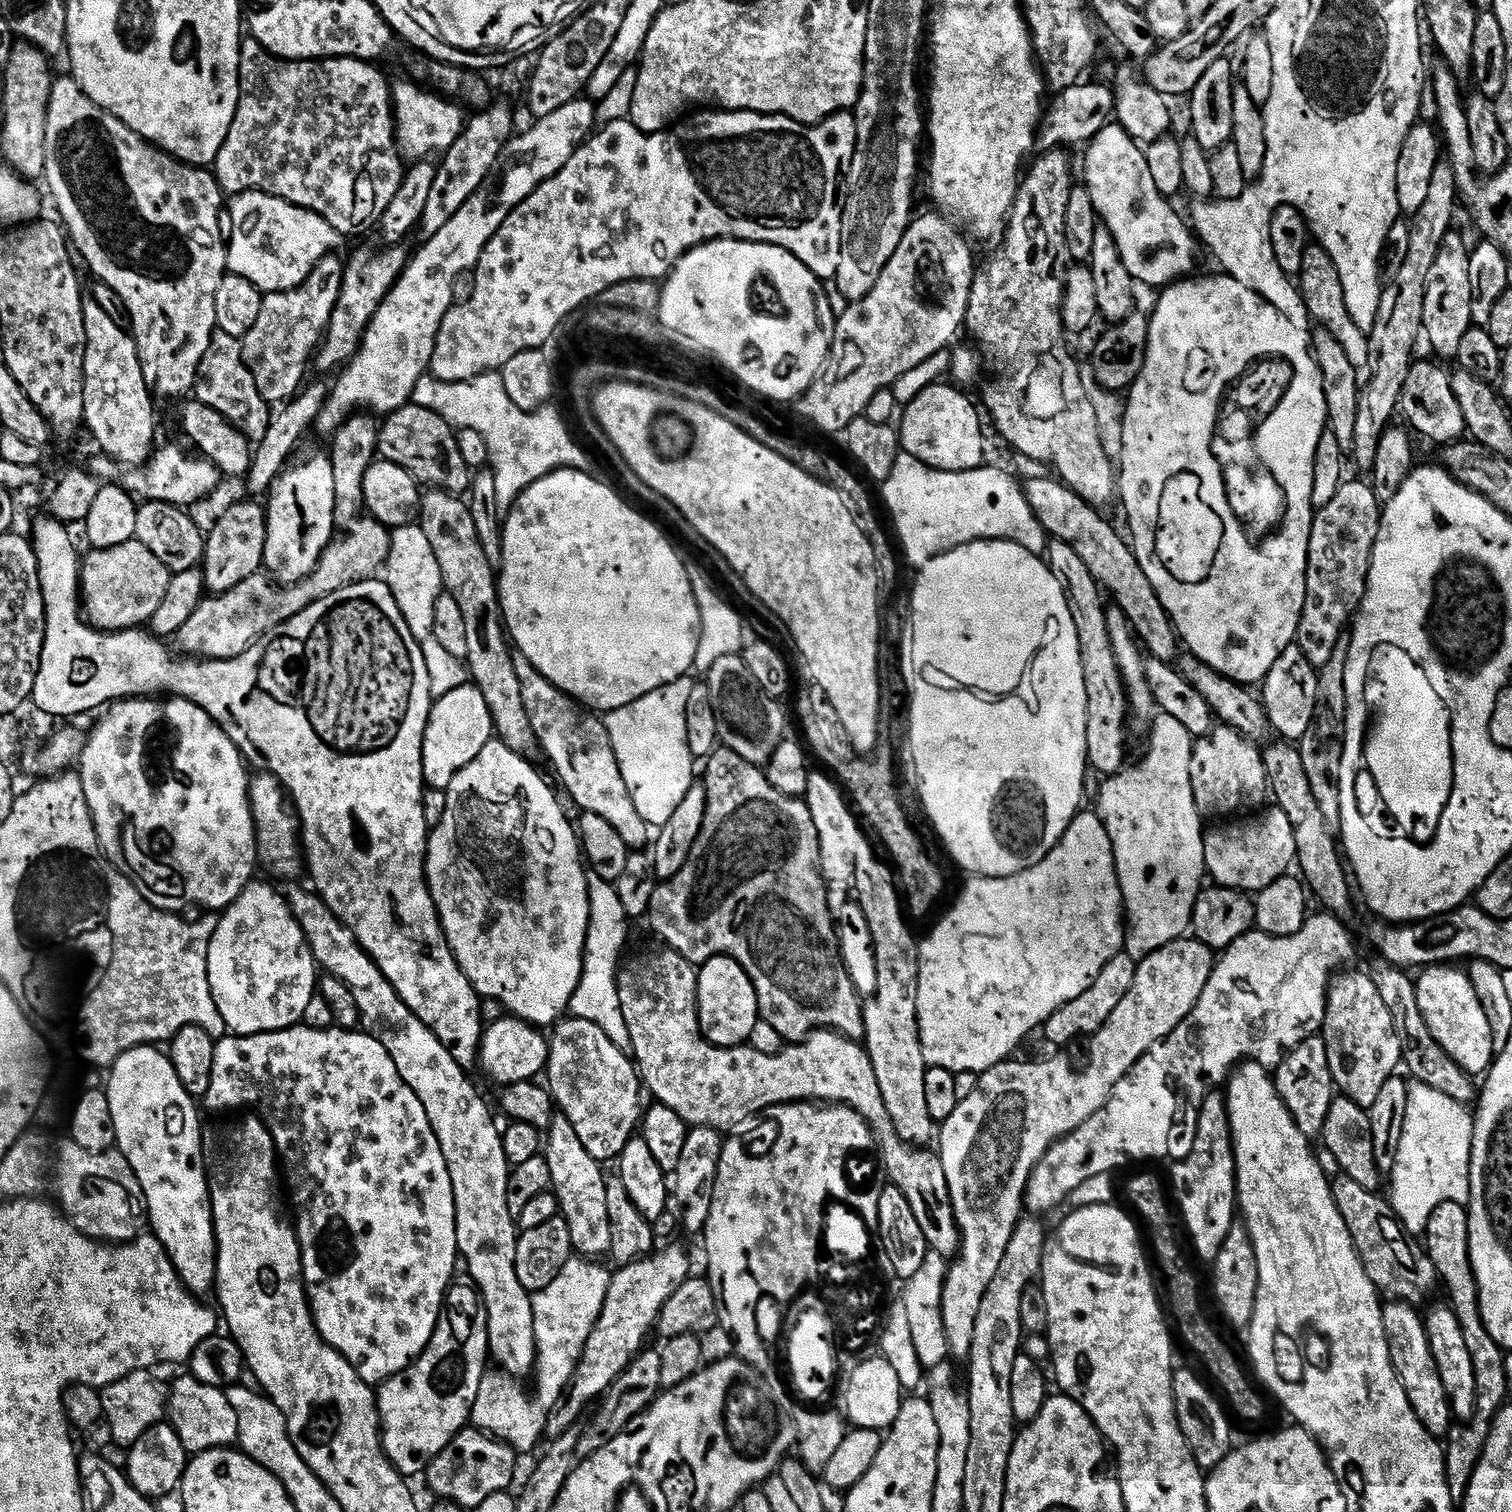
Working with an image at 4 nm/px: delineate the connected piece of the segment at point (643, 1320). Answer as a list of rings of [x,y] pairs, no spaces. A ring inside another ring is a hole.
[[[676,1244],[662,1248],[653,1251],[651,1256],[643,1256],[641,1260],[617,1267],[612,1272],[602,1314],[582,1350],[582,1358],[572,1376],[572,1383],[546,1418],[543,1435],[545,1441],[556,1440],[566,1434],[566,1430],[581,1423],[580,1415],[588,1407],[591,1409],[611,1389],[612,1383],[628,1369],[629,1362],[640,1355],[645,1347],[644,1339],[653,1335],[662,1306],[670,1298],[670,1294],[674,1294],[674,1290],[678,1290],[678,1286],[689,1279],[691,1272],[688,1271],[692,1264],[688,1261],[687,1254]]]

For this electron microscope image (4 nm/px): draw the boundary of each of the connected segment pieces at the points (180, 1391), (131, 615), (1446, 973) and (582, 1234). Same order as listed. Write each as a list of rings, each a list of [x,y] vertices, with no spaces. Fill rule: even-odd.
[[[184,1374],[181,1380],[170,1384],[166,1416],[178,1438],[182,1438],[182,1446],[190,1454],[211,1448],[231,1448],[238,1441],[238,1417],[234,1414],[234,1406],[230,1406],[227,1391],[206,1386],[206,1382],[198,1382],[191,1374]]]
[[[137,540],[122,542],[122,546],[92,550],[89,553],[89,556],[83,557],[80,566],[80,590],[88,623],[102,632],[123,632],[126,628],[147,625],[154,610],[158,610],[158,605],[162,603],[162,598],[166,598],[166,586],[170,586],[174,573],[162,566],[162,562],[158,562],[158,558],[154,558],[154,554],[150,554],[150,550],[146,550],[146,546],[142,546],[142,542]]]
[[[1438,964],[1425,967],[1415,981],[1418,1010],[1422,1010],[1422,1018],[1426,1018],[1426,1026],[1430,1026],[1434,1042],[1438,1042],[1438,1046],[1442,1046],[1442,1050],[1446,1050],[1446,1054],[1450,1054],[1450,1058],[1454,1058],[1454,1062],[1458,1062],[1469,1076],[1483,1077],[1497,1053],[1486,1010],[1482,1010],[1482,1002],[1478,1002],[1478,994],[1474,994],[1467,971],[1460,966]]]
[[[562,1114],[553,1115],[546,1129],[542,1155],[550,1166],[551,1191],[556,1193],[556,1200],[560,1204],[559,1215],[570,1228],[573,1249],[584,1258],[607,1257],[610,1253],[610,1217],[606,1211],[608,1180],[600,1169],[603,1168],[601,1161],[591,1156],[586,1146],[582,1146],[574,1126],[570,1126],[570,1118]]]

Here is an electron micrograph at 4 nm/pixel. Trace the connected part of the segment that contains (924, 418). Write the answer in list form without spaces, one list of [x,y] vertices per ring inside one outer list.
[[[948,382],[926,386],[926,390],[918,394],[918,398],[903,405],[900,424],[898,420],[900,447],[907,455],[918,458],[918,462],[931,468],[947,472],[974,470],[985,463],[984,428],[980,425],[981,409],[972,405],[971,398],[964,393],[967,391],[951,383],[944,383]]]

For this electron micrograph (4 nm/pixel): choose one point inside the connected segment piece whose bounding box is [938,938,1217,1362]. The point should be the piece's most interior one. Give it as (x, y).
(988, 1165)

